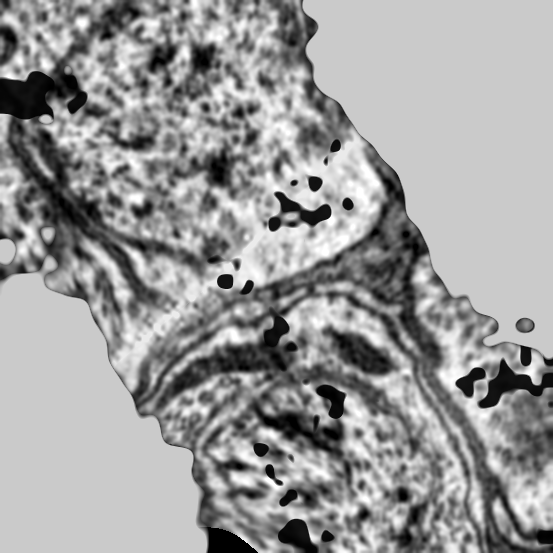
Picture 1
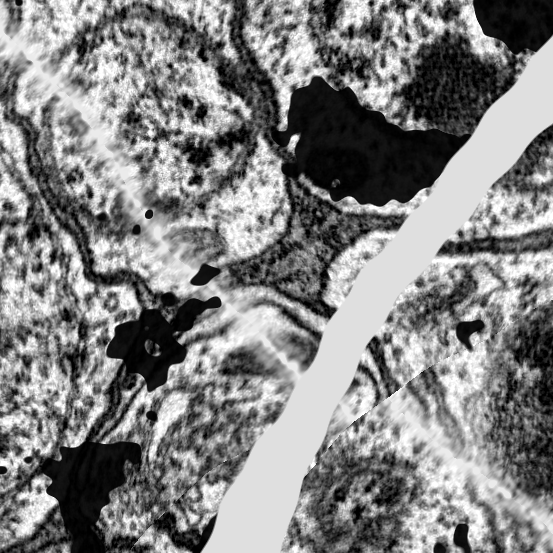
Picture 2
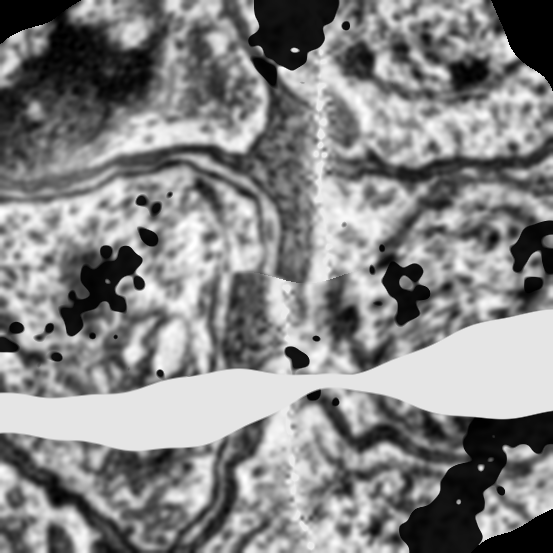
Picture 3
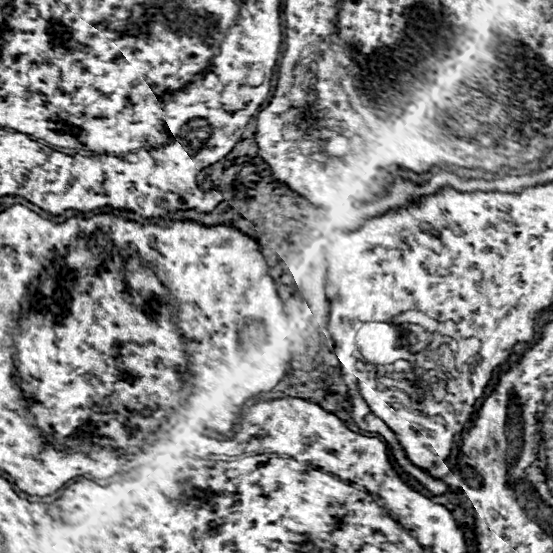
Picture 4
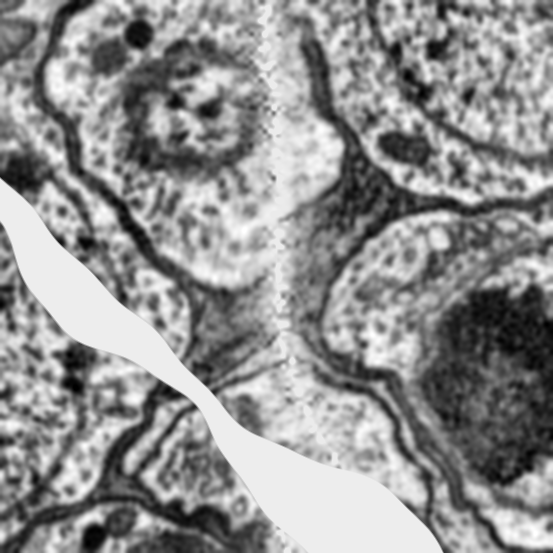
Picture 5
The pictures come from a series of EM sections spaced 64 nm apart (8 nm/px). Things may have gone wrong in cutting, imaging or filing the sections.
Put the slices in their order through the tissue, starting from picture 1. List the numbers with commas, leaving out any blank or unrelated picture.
1, 2, 3, 4, 5

